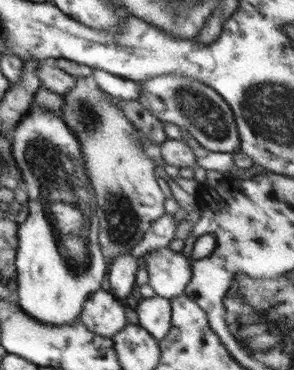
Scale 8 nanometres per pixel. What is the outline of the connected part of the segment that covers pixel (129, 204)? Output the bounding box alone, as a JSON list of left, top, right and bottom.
[61,76,166,258]

